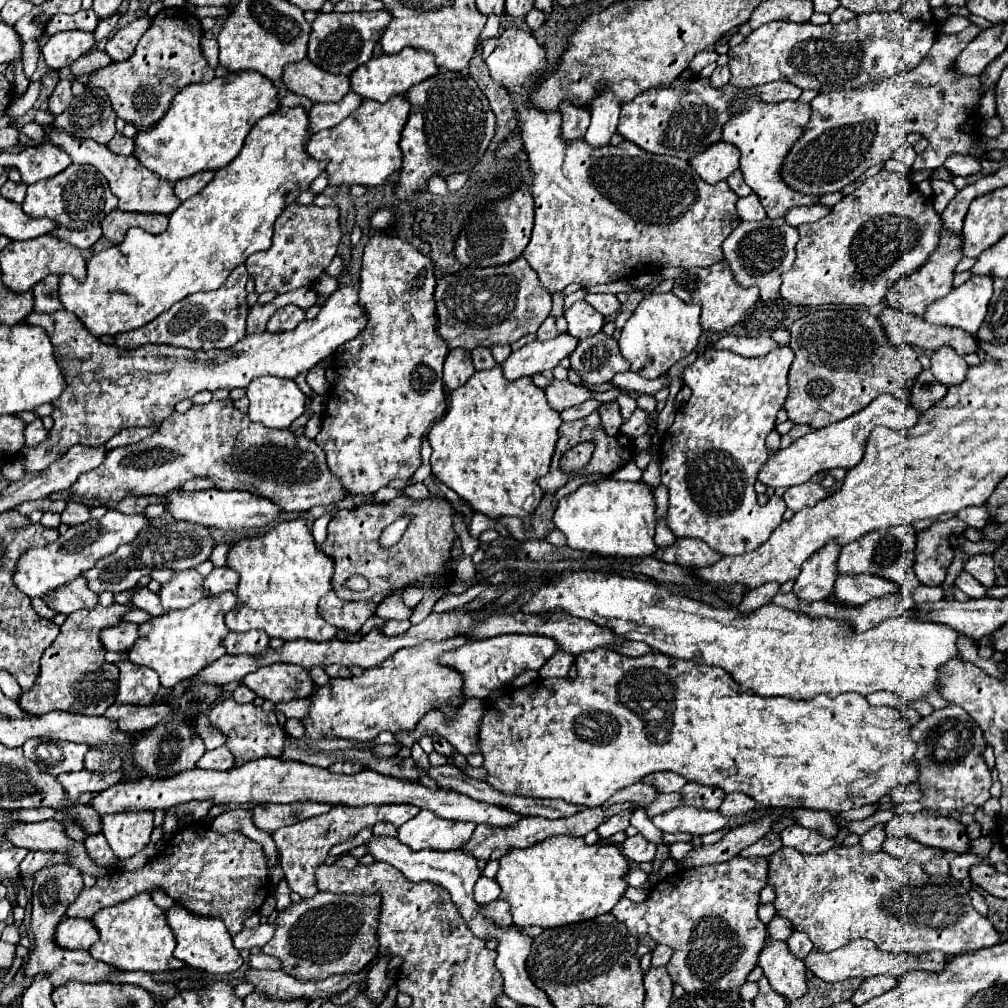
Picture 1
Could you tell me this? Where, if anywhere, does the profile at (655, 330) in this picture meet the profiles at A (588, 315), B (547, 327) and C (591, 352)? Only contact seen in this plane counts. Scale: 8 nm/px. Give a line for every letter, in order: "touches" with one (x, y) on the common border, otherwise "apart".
A: apart
B: apart
C: touches (622, 356)

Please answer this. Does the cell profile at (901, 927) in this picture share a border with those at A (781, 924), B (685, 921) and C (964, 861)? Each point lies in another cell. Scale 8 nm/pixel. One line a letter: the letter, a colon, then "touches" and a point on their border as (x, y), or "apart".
A: touches (786, 919)
B: touches (767, 871)
C: touches (955, 877)

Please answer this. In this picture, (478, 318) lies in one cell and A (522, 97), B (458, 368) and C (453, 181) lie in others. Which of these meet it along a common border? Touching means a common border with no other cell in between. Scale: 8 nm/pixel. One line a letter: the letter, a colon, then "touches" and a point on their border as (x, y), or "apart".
A: touches (537, 274)
B: touches (461, 348)
C: apart

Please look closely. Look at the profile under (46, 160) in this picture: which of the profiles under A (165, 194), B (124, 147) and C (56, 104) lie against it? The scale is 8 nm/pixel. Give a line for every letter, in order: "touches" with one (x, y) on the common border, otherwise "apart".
A: touches (62, 149)
B: apart
C: apart

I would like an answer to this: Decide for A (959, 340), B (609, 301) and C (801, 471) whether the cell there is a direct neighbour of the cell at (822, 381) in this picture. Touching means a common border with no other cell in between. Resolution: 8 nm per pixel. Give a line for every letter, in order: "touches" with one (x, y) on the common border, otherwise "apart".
A: touches (885, 333)
B: apart
C: touches (865, 407)

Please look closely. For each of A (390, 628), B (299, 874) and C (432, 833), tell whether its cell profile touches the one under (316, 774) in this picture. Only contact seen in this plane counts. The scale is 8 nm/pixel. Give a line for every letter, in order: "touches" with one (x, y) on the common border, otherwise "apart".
A: apart
B: touches (378, 803)
C: touches (446, 818)

